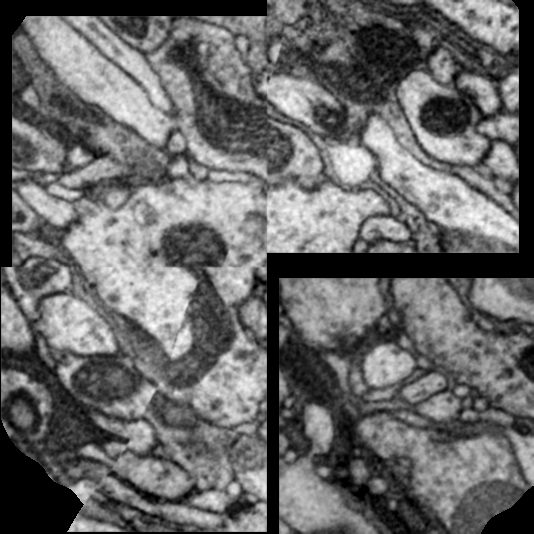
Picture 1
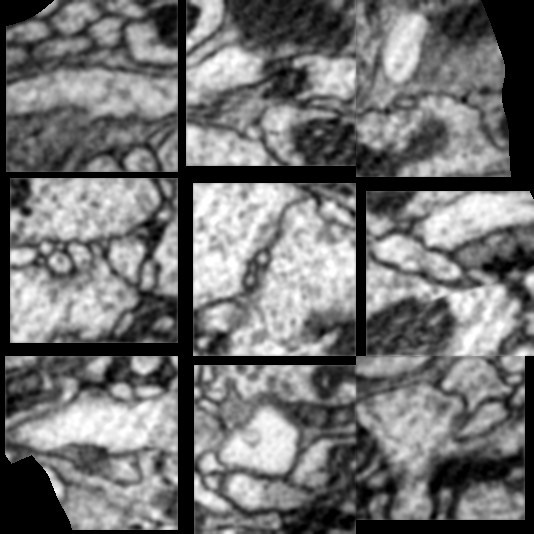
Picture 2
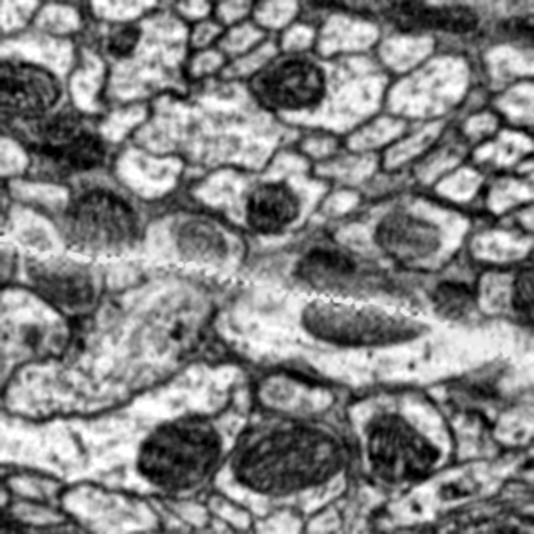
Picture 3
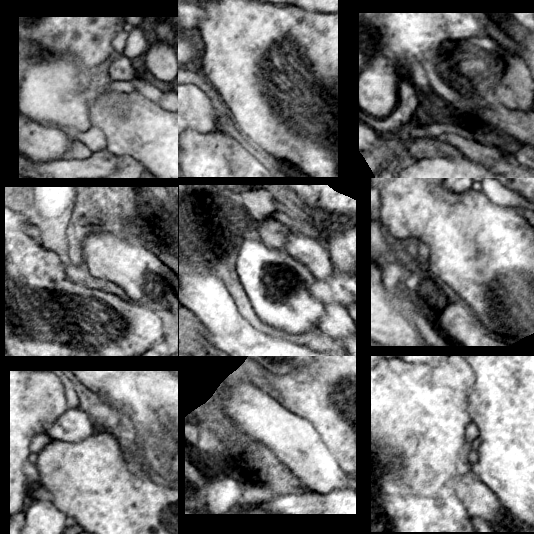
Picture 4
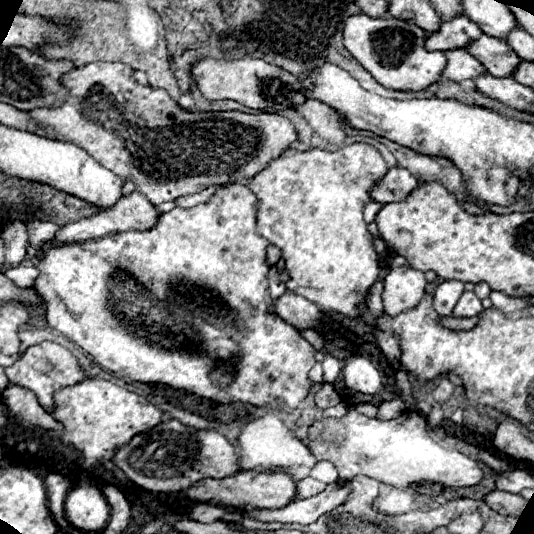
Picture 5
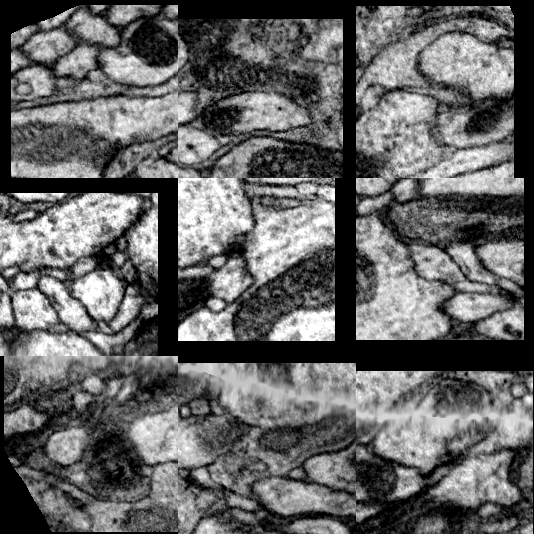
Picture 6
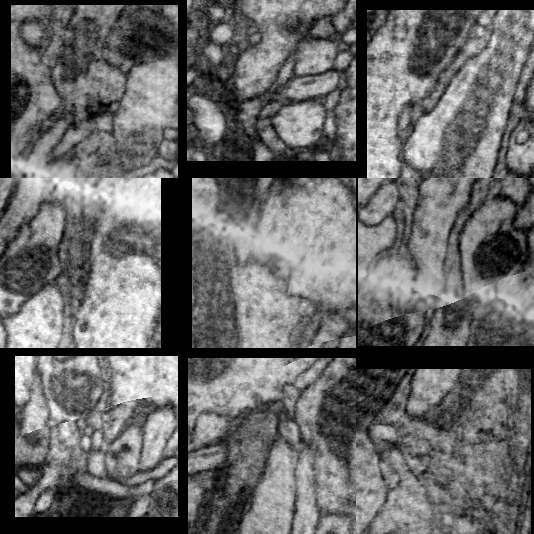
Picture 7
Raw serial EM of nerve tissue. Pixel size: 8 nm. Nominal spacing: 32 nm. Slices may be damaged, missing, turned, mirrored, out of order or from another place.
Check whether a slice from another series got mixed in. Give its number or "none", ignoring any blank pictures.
3

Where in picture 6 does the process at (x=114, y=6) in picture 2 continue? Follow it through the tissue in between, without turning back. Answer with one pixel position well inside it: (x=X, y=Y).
(x=87, y=27)

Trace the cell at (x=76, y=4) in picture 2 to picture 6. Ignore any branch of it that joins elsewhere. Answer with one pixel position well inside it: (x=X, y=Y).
(x=44, y=47)

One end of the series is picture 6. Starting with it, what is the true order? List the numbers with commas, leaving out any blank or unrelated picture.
6, 7, 1, 5, 4, 2

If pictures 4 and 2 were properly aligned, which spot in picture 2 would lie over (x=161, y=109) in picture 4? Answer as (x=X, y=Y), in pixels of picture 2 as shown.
(x=126, y=402)

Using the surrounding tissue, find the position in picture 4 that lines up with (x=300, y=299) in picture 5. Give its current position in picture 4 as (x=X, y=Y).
(x=480, y=484)

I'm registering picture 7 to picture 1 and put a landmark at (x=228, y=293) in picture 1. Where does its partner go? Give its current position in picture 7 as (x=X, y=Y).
(x=240, y=276)

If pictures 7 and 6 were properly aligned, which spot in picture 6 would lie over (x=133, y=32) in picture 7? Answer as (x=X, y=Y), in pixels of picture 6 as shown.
(x=112, y=477)

